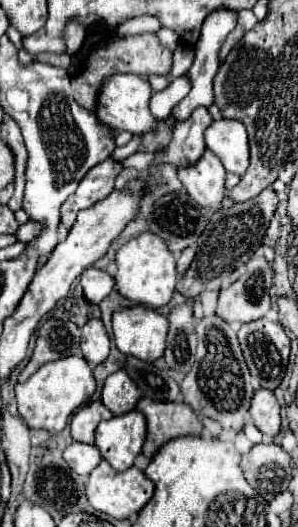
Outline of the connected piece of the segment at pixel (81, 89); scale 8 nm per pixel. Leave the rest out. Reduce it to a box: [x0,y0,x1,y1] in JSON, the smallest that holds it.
[72,34,172,112]

